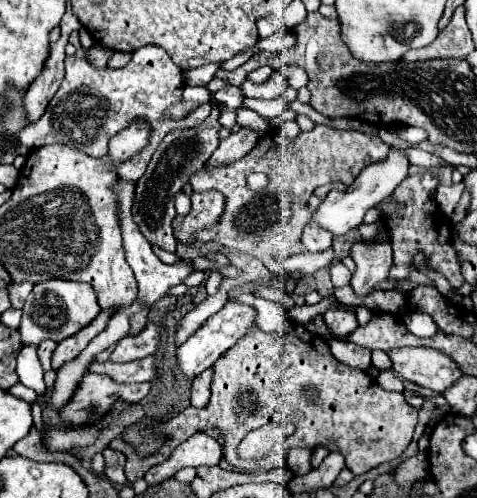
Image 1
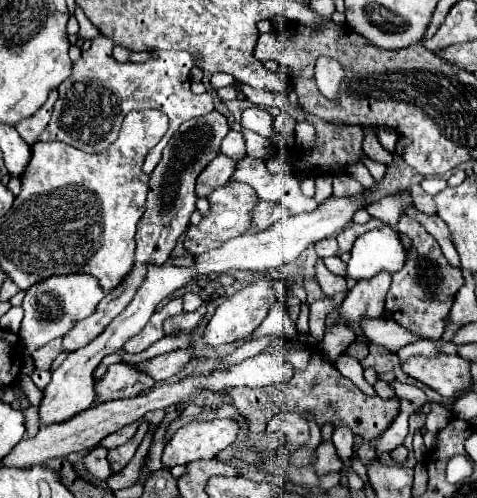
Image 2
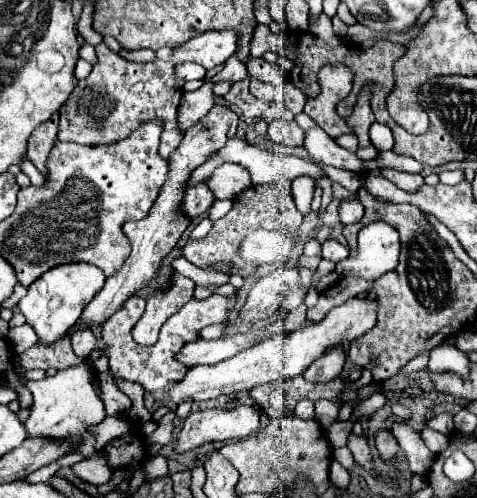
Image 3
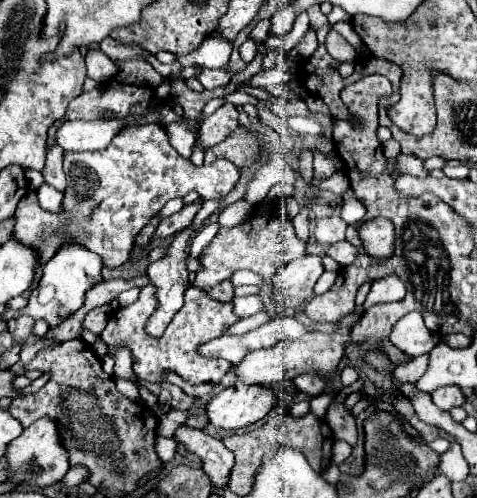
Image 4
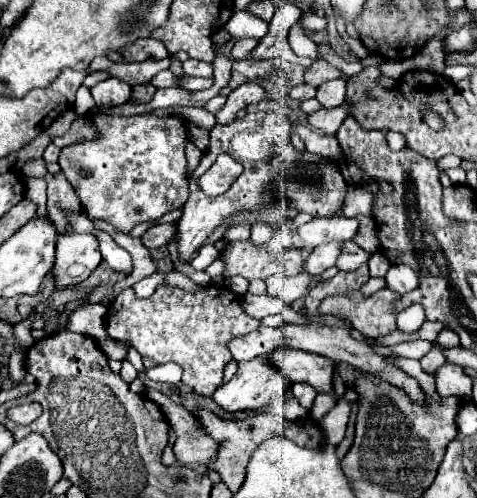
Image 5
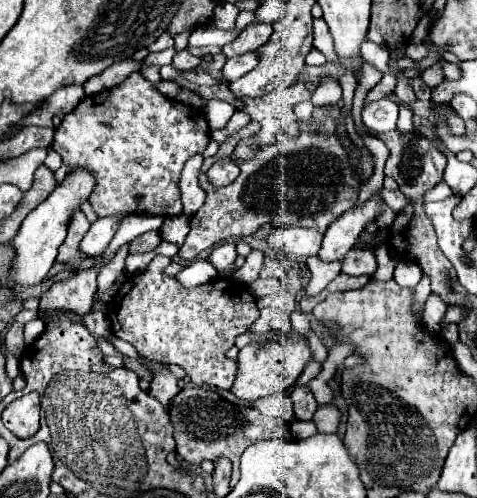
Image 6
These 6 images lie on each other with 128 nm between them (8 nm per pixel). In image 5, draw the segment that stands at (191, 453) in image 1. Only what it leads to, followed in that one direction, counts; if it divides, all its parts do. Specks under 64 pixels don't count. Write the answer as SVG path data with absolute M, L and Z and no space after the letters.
M260 356L256 360L238 364L234 378L216 390L212 400L226 412L260 410L274 398L280 398L288 384L290 380L284 380L276 368L266 366L264 358Z

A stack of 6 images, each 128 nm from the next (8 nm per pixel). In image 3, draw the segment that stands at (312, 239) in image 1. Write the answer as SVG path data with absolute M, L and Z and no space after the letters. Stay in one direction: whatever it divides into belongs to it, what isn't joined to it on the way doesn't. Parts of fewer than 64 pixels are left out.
M328 238L328 240L322 244L322 258L328 258L328 260L332 260L332 262L340 262L340 260L348 258L348 250L346 250L346 246L342 246L338 240Z

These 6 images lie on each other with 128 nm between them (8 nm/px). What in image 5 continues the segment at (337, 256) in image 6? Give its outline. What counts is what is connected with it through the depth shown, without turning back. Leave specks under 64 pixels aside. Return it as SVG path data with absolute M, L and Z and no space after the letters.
M322 244L322 246L316 246L312 250L312 254L306 258L306 262L302 266L302 272L306 272L310 278L320 276L326 268L334 266L336 256L340 254L340 246L342 244Z

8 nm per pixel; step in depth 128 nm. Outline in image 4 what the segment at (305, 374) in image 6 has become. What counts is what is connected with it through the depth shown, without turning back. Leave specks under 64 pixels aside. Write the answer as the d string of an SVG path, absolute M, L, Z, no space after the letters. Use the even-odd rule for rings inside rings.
M352 310L350 314L346 314L344 318L340 318L338 322L338 330L334 334L324 334L324 332L314 332L310 330L308 334L304 334L298 340L280 340L276 342L272 348L262 348L262 350L254 350L248 352L248 356L244 356L238 364L234 364L234 372L236 372L236 380L242 384L258 384L258 386L266 386L270 388L272 384L278 384L280 380L292 380L304 372L316 372L328 378L332 378L340 358L344 356L344 348L346 342L350 340L350 332L352 326L360 320L360 314L356 310ZM332 404L330 412L326 414L326 424L332 428L332 434L338 440L344 440L350 446L356 446L356 442L358 442L356 422L354 422L354 416L344 406Z

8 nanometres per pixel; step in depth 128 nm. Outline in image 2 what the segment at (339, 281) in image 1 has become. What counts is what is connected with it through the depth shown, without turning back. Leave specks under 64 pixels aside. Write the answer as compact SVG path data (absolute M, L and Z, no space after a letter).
M332 256L332 258L324 258L324 264L326 264L326 268L332 272L332 274L336 274L336 276L342 276L346 279L349 284L348 289L352 288L356 281L350 278L346 273L346 263L342 262L338 256Z

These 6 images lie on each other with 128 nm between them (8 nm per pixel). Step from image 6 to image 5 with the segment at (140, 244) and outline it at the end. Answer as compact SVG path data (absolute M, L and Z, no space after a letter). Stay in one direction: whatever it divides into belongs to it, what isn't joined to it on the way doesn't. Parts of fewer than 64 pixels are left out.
M168 222L168 224L156 224L154 228L150 228L144 236L142 236L142 244L146 248L160 248L164 244L168 244L176 234L176 222Z

